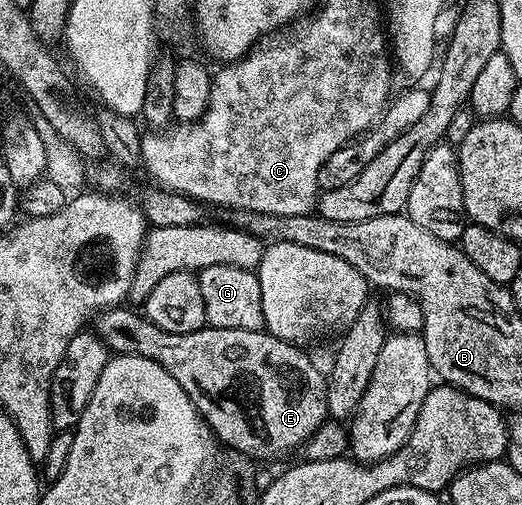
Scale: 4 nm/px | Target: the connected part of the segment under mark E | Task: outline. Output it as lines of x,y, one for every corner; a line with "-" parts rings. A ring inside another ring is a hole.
116,307
104,309
93,321
93,331
107,344
112,354
132,353
145,359
153,359
189,395
196,409
207,422
212,433
220,442
223,441
228,450
238,450
247,453
254,459
260,457
275,457
278,453
287,453
290,449
298,450
317,430
328,420
327,411
327,383
325,373
311,362
311,357
300,346
273,336
263,329
253,331
241,331
240,329
212,329
204,327
188,333
174,333
173,331
161,331
142,312
134,313
128,307
-
248,377
259,390
255,397
259,400
259,406
255,413
259,416
259,425
263,428
263,437
251,437
251,425
243,414
243,405
239,402
239,393
243,389
243,380

